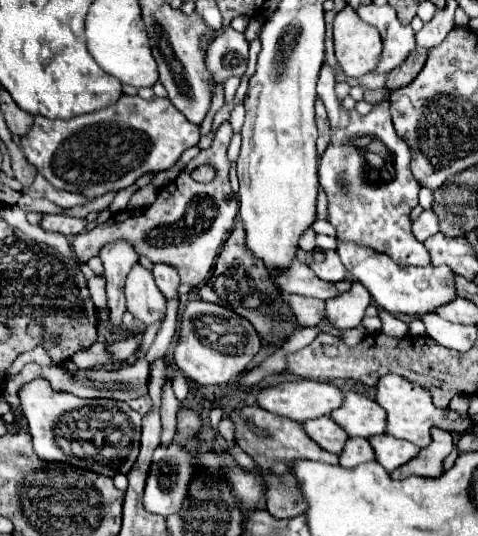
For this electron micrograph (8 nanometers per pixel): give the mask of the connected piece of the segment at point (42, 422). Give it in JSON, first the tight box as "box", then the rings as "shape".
{"box":[18,378,142,476],"shape":[[[34,378],[20,386],[18,390],[20,410],[28,420],[28,432],[32,436],[32,444],[36,454],[46,462],[64,462],[78,468],[90,468],[92,472],[114,476],[116,472],[128,472],[138,458],[138,444],[140,444],[140,420],[142,416],[132,410],[126,402],[118,400],[88,400],[78,398],[68,392],[58,392],[46,378]]]}

